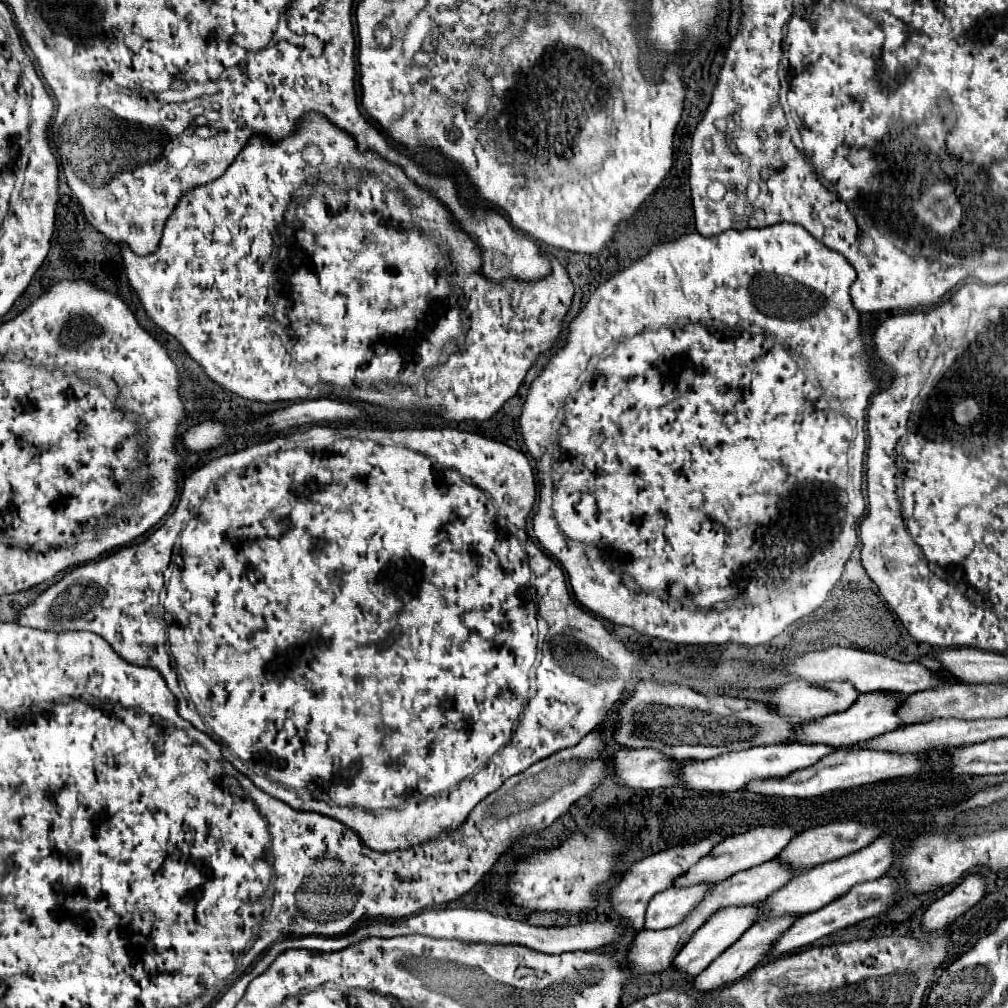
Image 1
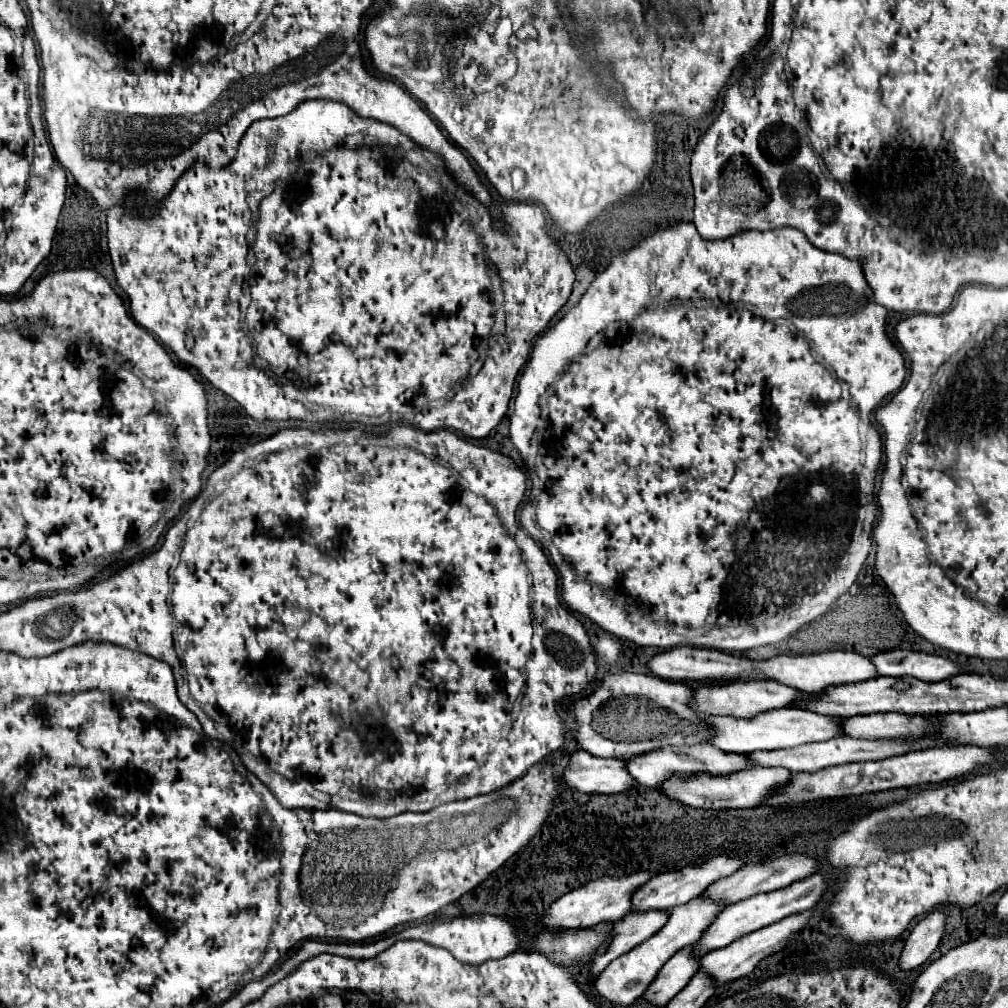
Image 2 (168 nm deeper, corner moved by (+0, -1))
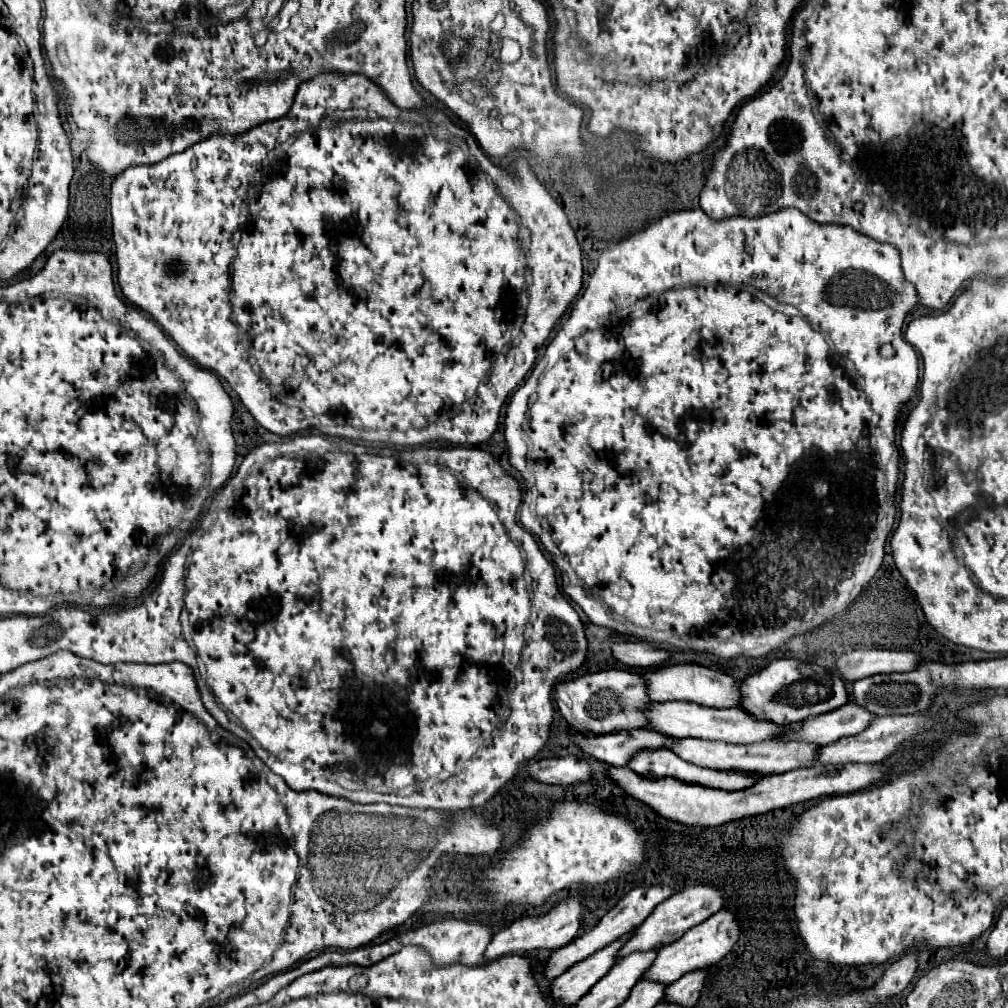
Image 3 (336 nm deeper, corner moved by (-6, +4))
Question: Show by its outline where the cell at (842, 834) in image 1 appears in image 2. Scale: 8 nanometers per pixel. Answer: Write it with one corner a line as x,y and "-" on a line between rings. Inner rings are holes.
798,853
784,855
784,857
772,859
772,861
762,863
762,865
746,865
746,867
738,869
736,873
714,881
710,887
706,887
702,897
708,897
708,899
712,899
716,903
722,903
722,905
732,905
732,903
738,903
738,901
748,899
752,895
758,895
758,893
768,893
768,891
774,891
774,889
788,887
792,881
806,879
814,871
816,871
816,859
812,859
808,855
798,855

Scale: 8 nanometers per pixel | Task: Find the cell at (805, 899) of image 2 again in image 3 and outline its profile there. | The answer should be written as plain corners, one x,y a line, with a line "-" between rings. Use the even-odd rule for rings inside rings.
720,910
720,912
712,914
708,920
704,920
702,924
694,926
692,930
688,930
676,942
664,946
658,952
652,968
644,974
644,978
652,978
652,980
660,980
664,984
672,984
680,976
684,976
686,972
700,970
700,968
712,966
718,960
722,960
734,948
734,944
738,942
738,938
740,938
740,924
736,920
736,914
730,912
730,910

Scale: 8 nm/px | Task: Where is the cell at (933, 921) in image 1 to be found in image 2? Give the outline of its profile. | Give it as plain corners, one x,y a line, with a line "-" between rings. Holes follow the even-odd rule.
934,911
912,929
898,961
898,967
902,971
920,967
934,953
944,933
944,923
946,923
946,915
942,911

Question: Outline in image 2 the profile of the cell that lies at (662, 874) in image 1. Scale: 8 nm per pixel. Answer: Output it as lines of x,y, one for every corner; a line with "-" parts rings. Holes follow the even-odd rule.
634,873
628,877
600,877
596,881
590,881
584,887
572,889
566,895
562,895
560,899
556,899
544,915
538,917
538,925
542,925
544,929
584,929
584,927
592,927
600,921
620,921
624,915
630,913
630,899
632,893
644,885
652,875
650,873

